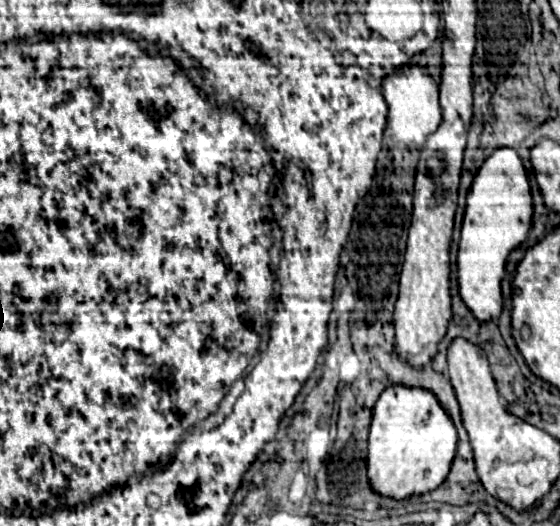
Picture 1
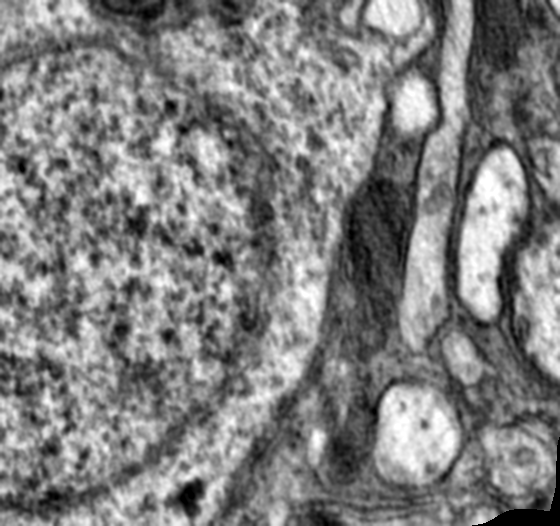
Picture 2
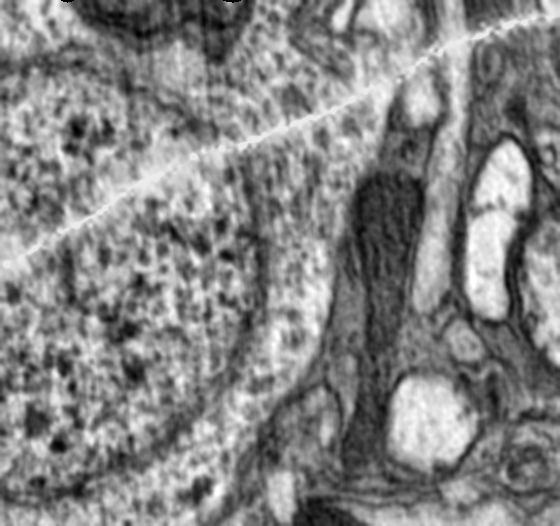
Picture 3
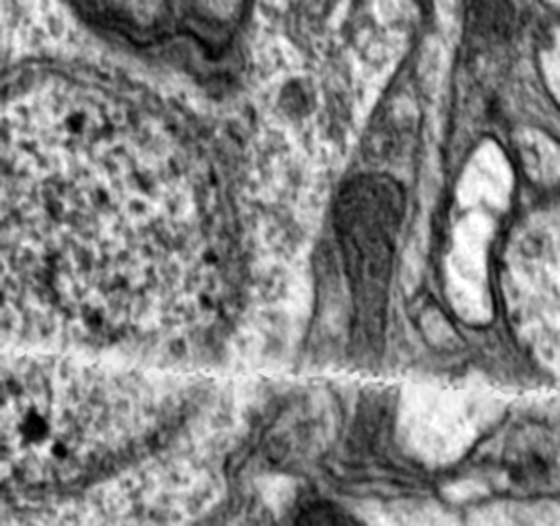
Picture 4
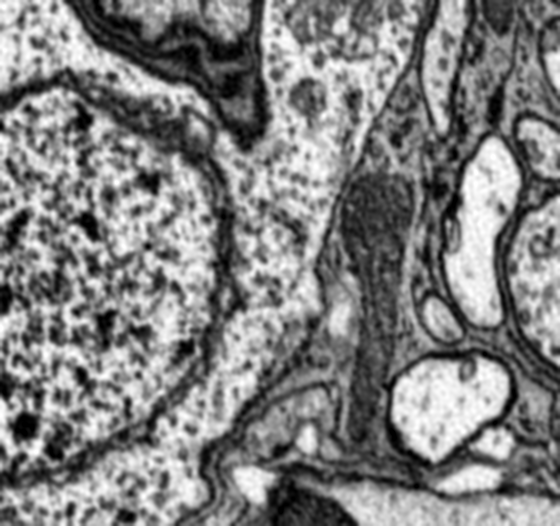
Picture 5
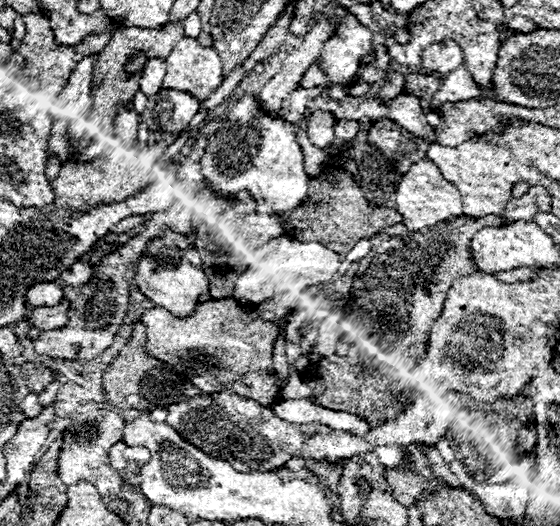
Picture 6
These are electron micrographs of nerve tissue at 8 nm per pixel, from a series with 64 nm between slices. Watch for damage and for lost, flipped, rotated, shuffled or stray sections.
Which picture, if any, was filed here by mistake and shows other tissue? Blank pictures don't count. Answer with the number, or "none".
6

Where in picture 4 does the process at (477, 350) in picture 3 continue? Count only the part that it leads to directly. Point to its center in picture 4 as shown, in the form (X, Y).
(437, 330)

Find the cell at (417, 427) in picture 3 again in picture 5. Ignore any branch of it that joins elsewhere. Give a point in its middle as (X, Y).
(437, 405)

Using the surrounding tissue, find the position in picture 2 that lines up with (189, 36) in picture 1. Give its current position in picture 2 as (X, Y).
(189, 36)

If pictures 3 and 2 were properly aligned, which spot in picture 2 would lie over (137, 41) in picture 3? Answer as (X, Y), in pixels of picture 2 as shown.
(145, 38)

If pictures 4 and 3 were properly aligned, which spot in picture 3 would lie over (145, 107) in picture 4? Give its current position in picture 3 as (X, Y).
(146, 111)

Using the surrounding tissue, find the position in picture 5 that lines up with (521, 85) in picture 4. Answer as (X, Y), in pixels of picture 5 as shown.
(530, 86)

